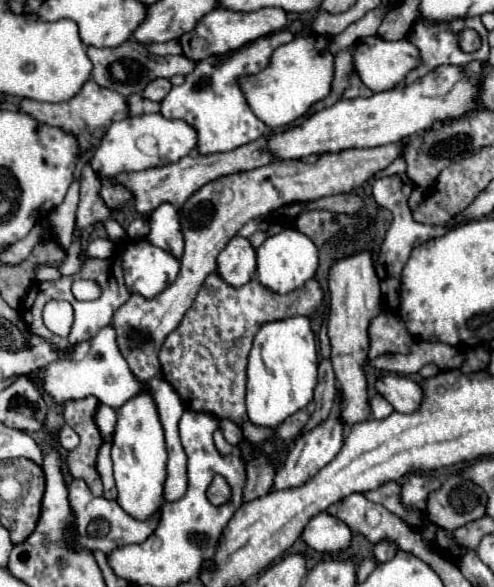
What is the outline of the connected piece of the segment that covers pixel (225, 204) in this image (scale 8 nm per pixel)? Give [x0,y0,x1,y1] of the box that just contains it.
[112,143,406,381]

